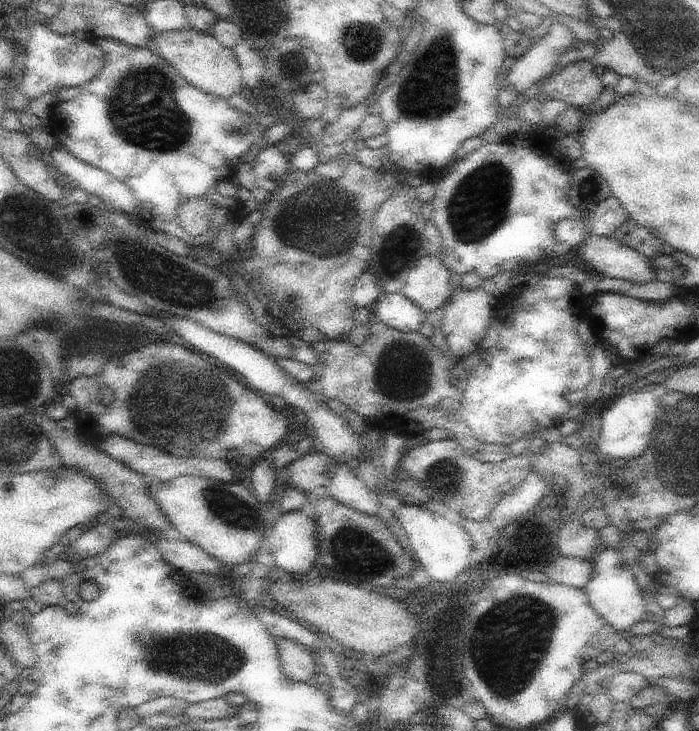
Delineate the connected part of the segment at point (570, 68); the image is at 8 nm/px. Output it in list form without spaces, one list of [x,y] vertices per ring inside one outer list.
[[[587,60],[567,64],[561,72],[553,74],[541,84],[541,100],[559,100],[581,112],[591,108],[599,100],[605,86],[601,78],[593,74],[593,66]]]

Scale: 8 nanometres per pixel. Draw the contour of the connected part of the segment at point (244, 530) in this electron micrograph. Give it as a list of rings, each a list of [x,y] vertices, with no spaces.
[[[179,476],[171,482],[151,482],[149,486],[153,500],[169,518],[177,538],[201,548],[207,556],[233,570],[241,564],[255,564],[259,550],[265,548],[269,530],[259,518],[261,512],[257,496],[245,480],[239,480],[237,484],[223,484],[211,478]]]

